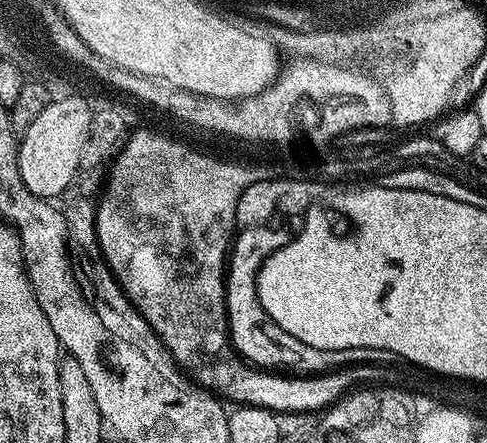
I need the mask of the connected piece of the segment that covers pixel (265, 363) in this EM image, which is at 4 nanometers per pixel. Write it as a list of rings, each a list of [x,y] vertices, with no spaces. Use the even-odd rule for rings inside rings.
[[[269,229],[256,232],[258,235],[254,243],[245,243],[242,247],[234,246],[227,263],[225,312],[229,315],[229,337],[238,355],[261,369],[280,369],[285,373],[300,373],[305,377],[323,375],[338,369],[354,369],[357,366],[387,369],[393,356],[387,349],[315,349],[315,345],[299,341],[296,336],[271,321],[259,299],[257,274],[261,272],[265,260],[274,251],[285,246],[287,235],[281,231],[265,230]]]

